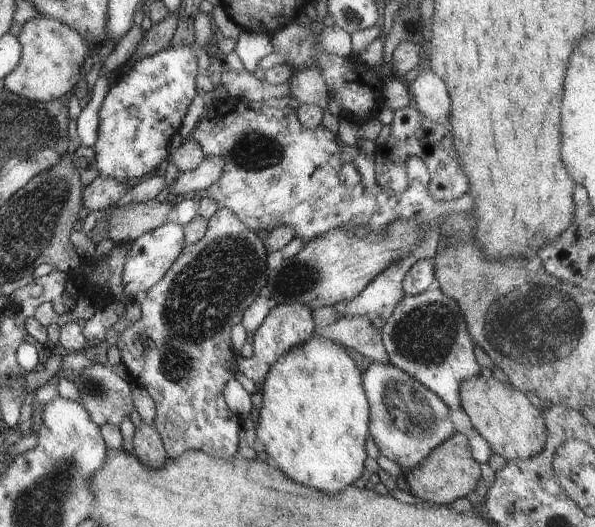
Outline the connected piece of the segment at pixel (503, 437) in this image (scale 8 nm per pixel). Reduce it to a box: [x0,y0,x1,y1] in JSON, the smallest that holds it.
[459,374,547,462]

